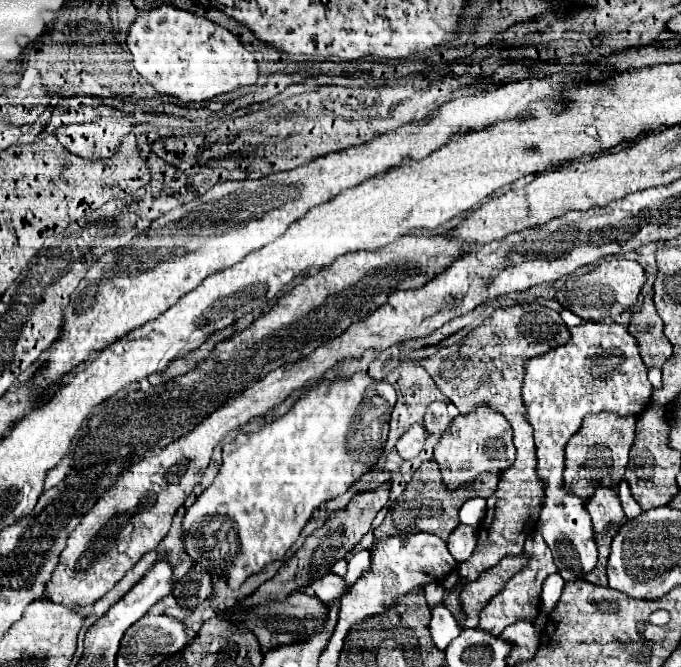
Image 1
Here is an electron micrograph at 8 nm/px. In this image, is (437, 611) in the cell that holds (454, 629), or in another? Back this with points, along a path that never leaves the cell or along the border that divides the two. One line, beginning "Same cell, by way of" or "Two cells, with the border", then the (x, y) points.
Same cell, by way of (445, 613)

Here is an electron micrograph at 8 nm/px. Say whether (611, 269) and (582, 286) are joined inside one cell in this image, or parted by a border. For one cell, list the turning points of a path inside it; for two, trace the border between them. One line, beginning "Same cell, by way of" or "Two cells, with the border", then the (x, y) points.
Same cell, by way of (606, 280)

